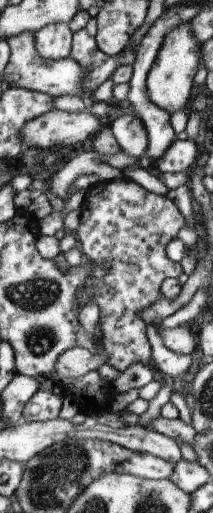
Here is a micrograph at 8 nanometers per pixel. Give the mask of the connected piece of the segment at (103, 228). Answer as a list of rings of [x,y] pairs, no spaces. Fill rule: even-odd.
[[[128,178],[112,182],[97,182],[86,190],[80,209],[80,223],[74,232],[80,240],[81,252],[86,254],[91,262],[96,264],[110,264],[106,274],[102,278],[87,277],[84,284],[78,290],[78,311],[83,308],[91,298],[95,297],[99,307],[100,327],[97,330],[99,348],[106,352],[107,363],[114,366],[119,372],[123,372],[134,363],[142,363],[151,367],[153,359],[149,344],[146,324],[140,317],[140,313],[153,303],[165,296],[160,290],[162,282],[166,278],[178,278],[183,273],[179,262],[173,262],[166,255],[166,246],[178,236],[178,230],[185,225],[176,204],[168,198],[168,195],[152,193],[140,184]]]

